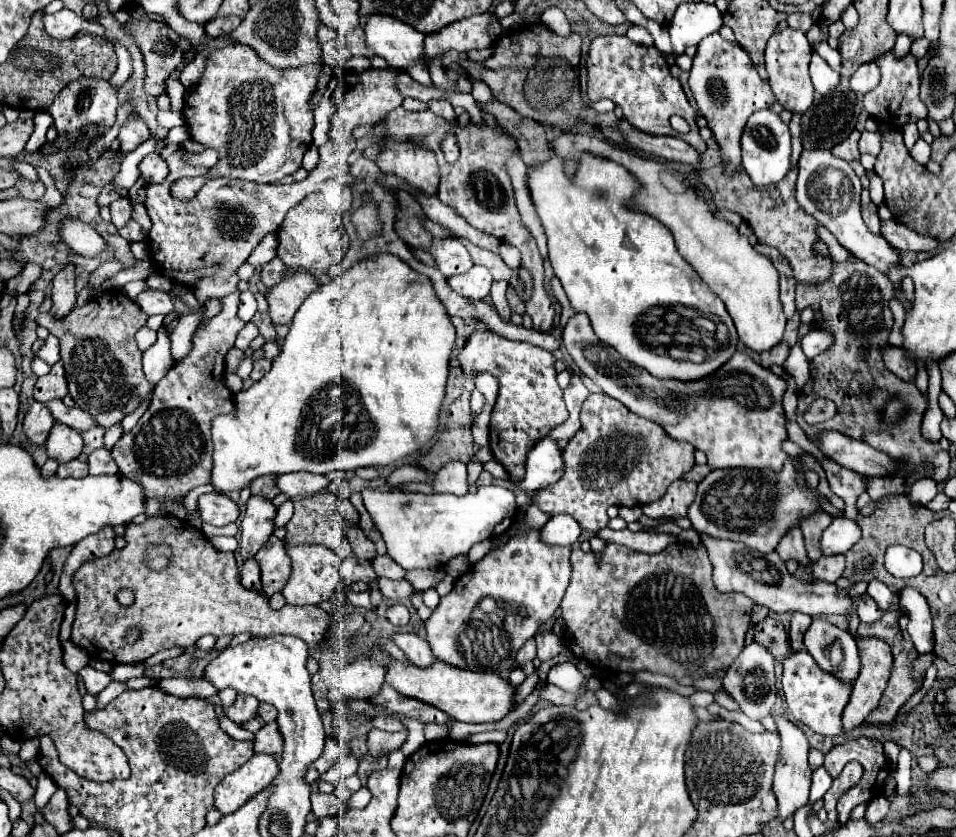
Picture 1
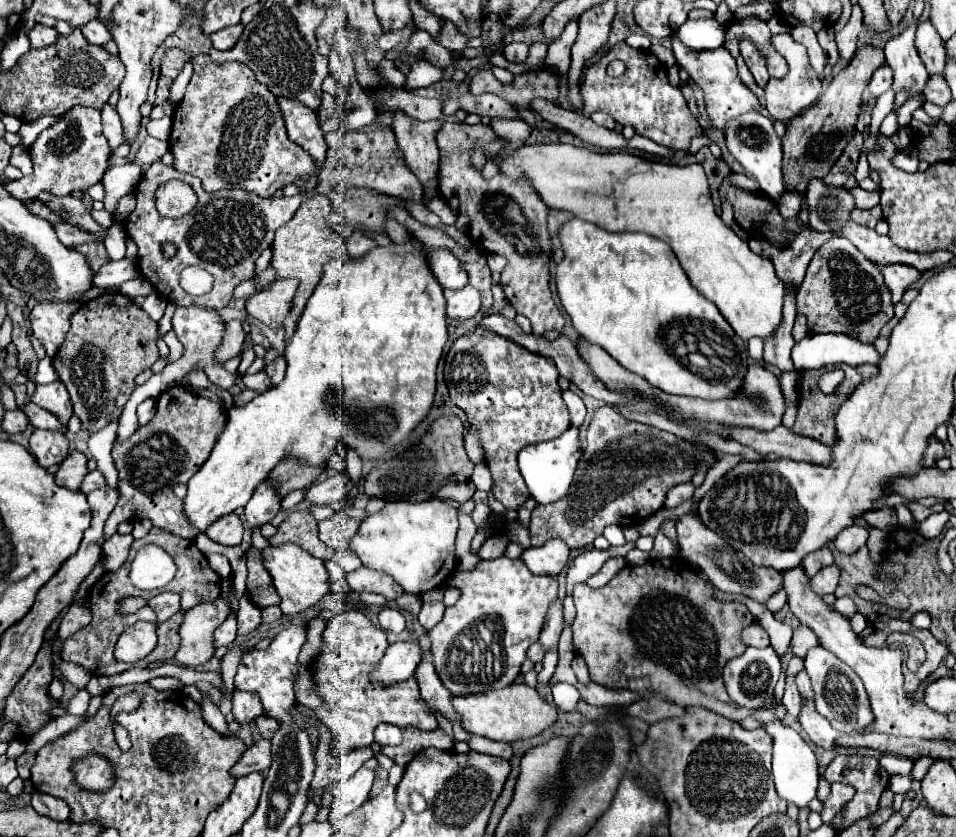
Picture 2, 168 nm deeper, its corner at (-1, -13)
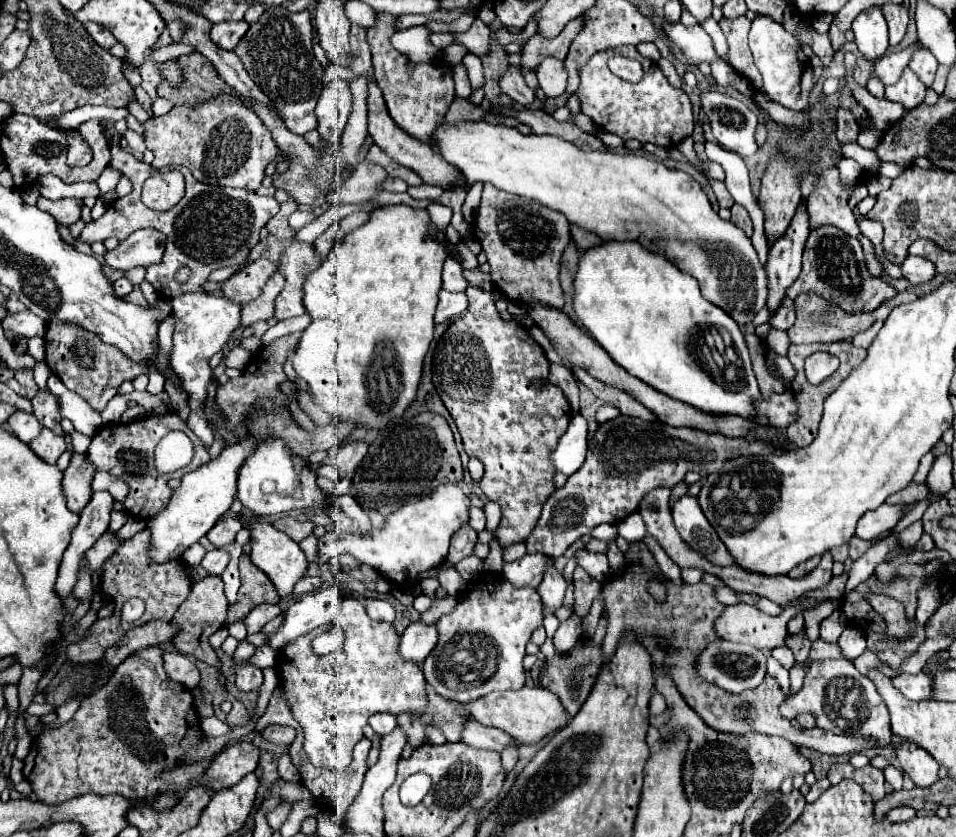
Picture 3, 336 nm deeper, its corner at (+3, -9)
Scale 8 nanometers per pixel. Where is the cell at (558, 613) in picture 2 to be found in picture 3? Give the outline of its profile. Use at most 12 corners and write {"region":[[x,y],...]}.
{"region":[[551,566],[537,592],[543,608],[555,614],[563,606],[567,582]]}

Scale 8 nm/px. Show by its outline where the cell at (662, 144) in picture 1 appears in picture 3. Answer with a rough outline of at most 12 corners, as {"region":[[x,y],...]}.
{"region":[[509,68],[501,90],[521,106],[535,102],[519,68]]}

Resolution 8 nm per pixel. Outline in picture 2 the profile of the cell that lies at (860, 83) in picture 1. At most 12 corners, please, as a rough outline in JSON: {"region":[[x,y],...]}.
{"region":[[885,66],[875,70],[867,88],[881,96],[893,84],[893,70]]}

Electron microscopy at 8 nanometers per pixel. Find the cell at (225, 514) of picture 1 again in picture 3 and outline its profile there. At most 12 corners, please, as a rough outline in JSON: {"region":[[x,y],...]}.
{"region":[[225,514],[207,532],[217,548],[235,542],[243,524]]}

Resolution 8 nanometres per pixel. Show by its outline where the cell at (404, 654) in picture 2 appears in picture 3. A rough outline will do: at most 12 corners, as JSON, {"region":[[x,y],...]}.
{"region":[[413,622],[401,634],[399,654],[423,662],[437,644],[435,624]]}

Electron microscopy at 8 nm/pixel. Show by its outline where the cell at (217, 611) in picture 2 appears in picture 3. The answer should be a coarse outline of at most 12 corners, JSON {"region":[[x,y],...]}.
{"region":[[223,580],[195,582],[177,608],[171,644],[219,666],[209,636],[227,622]]}

